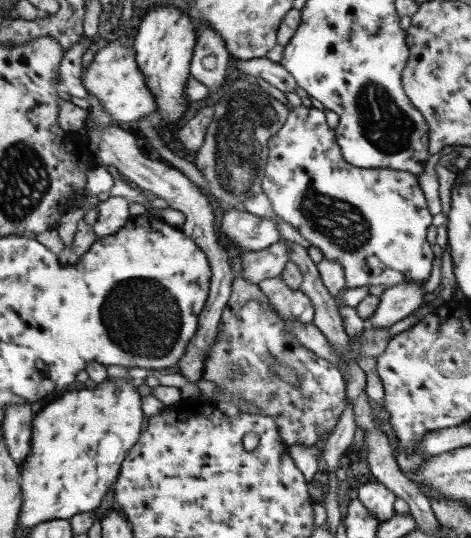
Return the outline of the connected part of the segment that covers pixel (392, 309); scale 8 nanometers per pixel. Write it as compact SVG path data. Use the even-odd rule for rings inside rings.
M410 281L386 287L379 297L374 316L366 321L368 327L389 329L397 321L414 314L424 304L424 285L425 282Z

